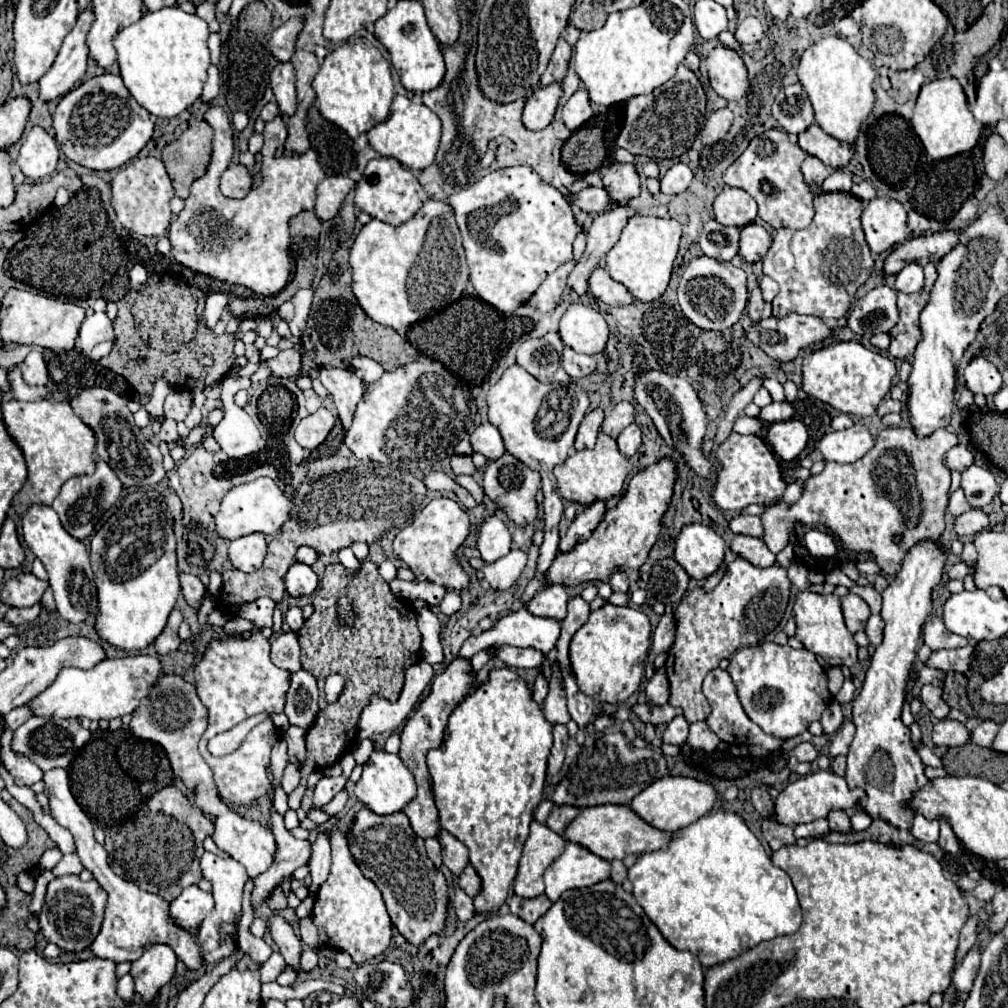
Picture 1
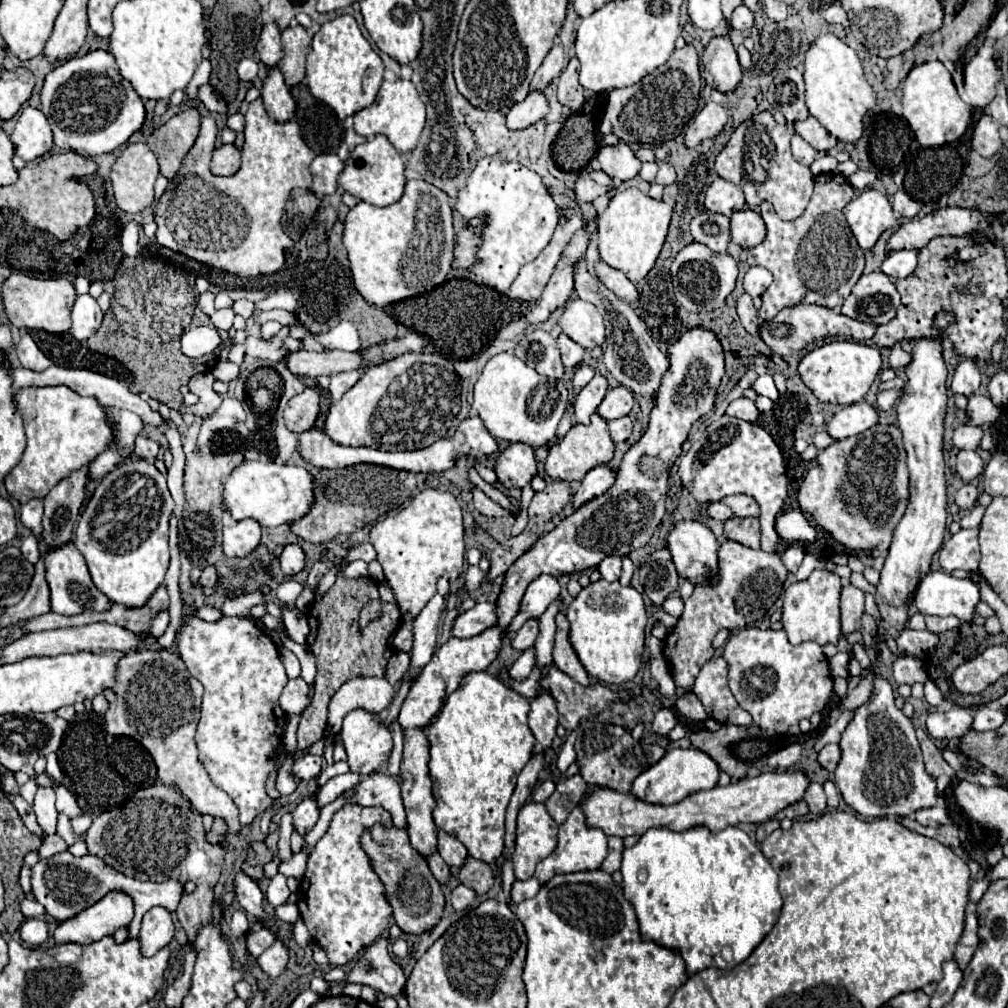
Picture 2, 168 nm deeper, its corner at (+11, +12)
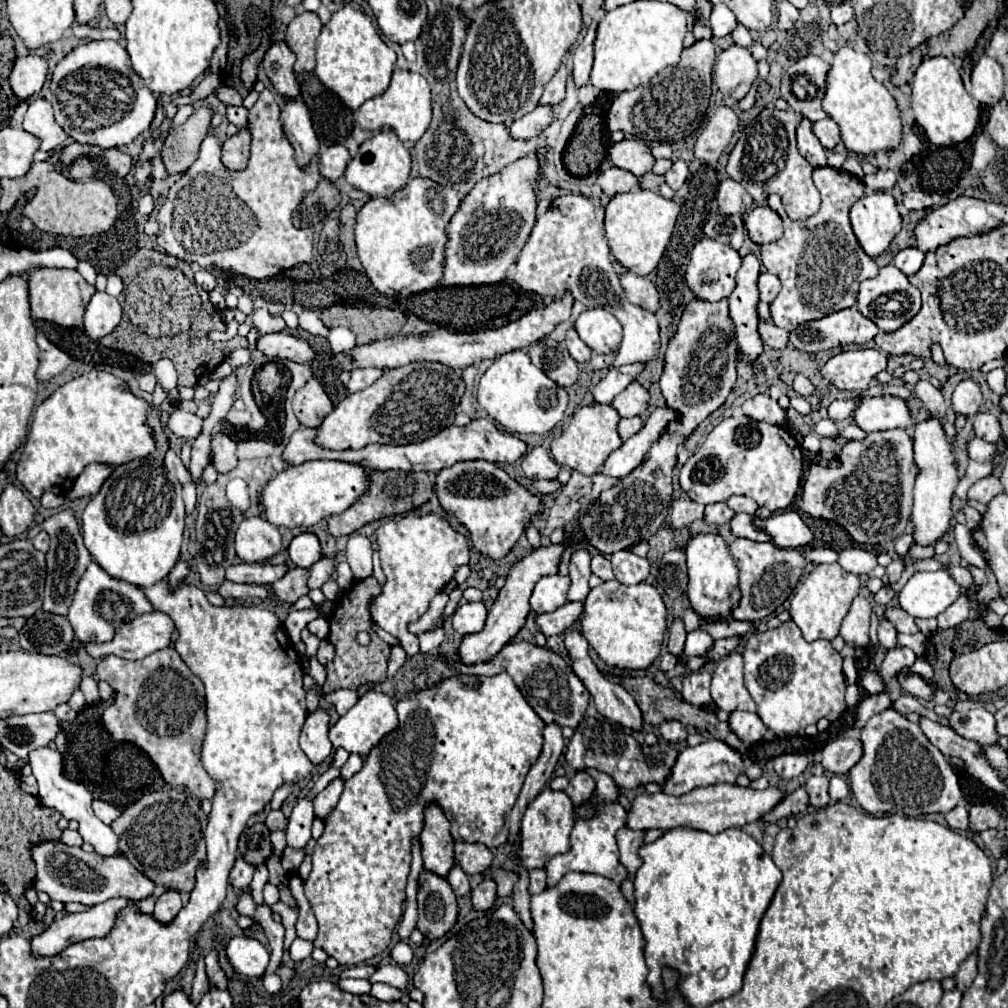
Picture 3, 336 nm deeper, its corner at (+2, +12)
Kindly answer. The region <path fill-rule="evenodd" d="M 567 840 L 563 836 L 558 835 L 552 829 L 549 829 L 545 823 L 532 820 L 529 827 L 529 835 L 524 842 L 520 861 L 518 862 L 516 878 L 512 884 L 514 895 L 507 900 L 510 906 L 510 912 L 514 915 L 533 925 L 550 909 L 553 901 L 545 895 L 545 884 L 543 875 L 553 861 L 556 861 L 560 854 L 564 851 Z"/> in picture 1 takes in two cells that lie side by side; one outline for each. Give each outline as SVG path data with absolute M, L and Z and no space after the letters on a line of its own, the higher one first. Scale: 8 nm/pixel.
M532 820L524 842L512 889L518 897L532 898L545 894L543 875L564 851L567 840L545 823Z
M514 894L507 900L507 904L510 906L509 913L517 915L520 919L523 919L523 921L529 923L529 925L534 926L534 923L550 909L553 901L550 901L545 894L532 898L518 897Z

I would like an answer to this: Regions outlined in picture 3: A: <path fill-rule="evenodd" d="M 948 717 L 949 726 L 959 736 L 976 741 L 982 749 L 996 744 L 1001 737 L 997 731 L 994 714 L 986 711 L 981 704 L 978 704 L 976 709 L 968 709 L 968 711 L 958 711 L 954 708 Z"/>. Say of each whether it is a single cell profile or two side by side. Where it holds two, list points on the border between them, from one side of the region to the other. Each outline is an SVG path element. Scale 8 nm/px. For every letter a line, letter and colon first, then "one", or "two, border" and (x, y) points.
A: one

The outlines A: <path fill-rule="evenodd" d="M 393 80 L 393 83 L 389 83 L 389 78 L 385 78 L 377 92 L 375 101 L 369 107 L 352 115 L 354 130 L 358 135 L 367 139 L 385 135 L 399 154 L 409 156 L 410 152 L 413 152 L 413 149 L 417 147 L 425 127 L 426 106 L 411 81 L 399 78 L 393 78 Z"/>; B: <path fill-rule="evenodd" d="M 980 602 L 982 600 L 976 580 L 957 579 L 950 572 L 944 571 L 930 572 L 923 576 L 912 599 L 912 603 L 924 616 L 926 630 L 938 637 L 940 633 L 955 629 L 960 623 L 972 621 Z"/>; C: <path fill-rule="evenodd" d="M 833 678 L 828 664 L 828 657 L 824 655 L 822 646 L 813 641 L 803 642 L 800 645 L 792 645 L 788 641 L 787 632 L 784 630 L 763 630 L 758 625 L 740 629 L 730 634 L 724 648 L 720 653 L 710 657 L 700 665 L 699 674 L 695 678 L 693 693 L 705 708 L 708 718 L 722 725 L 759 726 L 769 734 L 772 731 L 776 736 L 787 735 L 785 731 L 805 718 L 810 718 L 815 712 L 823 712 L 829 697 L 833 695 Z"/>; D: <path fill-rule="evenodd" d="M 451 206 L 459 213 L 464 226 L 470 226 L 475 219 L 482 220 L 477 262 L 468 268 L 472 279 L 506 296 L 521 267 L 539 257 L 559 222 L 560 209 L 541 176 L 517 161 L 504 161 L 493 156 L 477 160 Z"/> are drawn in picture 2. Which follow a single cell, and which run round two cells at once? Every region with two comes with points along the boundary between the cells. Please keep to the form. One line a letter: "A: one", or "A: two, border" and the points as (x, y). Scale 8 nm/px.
A: one
B: two, border (924, 616), (926, 614), (937, 616), (952, 614), (960, 622)
C: two, border (720, 652), (727, 665), (727, 684), (732, 696), (749, 713), (754, 725)
D: one

